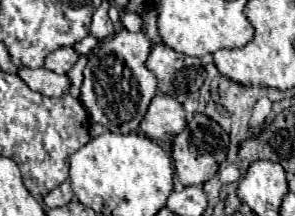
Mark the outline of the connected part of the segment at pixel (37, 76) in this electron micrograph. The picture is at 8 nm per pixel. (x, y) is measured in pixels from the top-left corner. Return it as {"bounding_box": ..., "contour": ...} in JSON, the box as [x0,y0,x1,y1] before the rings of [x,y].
{"bounding_box":[17,67,71,97],"contour":[[[21,67],[17,73],[33,91],[47,97],[63,97],[69,93],[71,81],[67,75],[57,75],[49,69],[25,69]]]}

